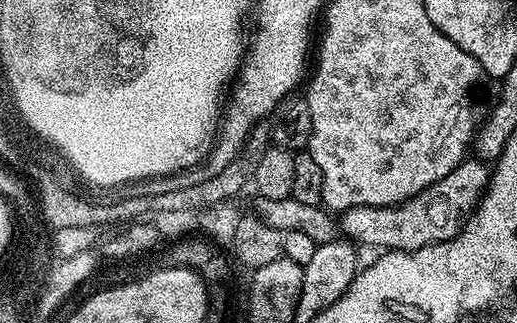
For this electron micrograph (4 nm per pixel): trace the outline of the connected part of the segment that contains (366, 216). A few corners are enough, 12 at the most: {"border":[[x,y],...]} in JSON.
{"border":[[466,157],[397,206],[340,211],[340,233],[377,252],[451,240],[489,187]]}

